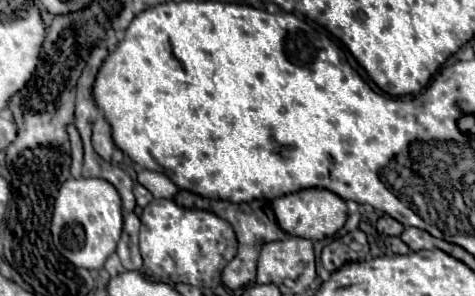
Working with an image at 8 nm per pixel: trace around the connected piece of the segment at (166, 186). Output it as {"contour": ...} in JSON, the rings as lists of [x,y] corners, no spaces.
{"contour":[[[141,170],[137,180],[153,194],[153,198],[175,198],[179,190],[165,174],[157,174],[151,170]]]}

